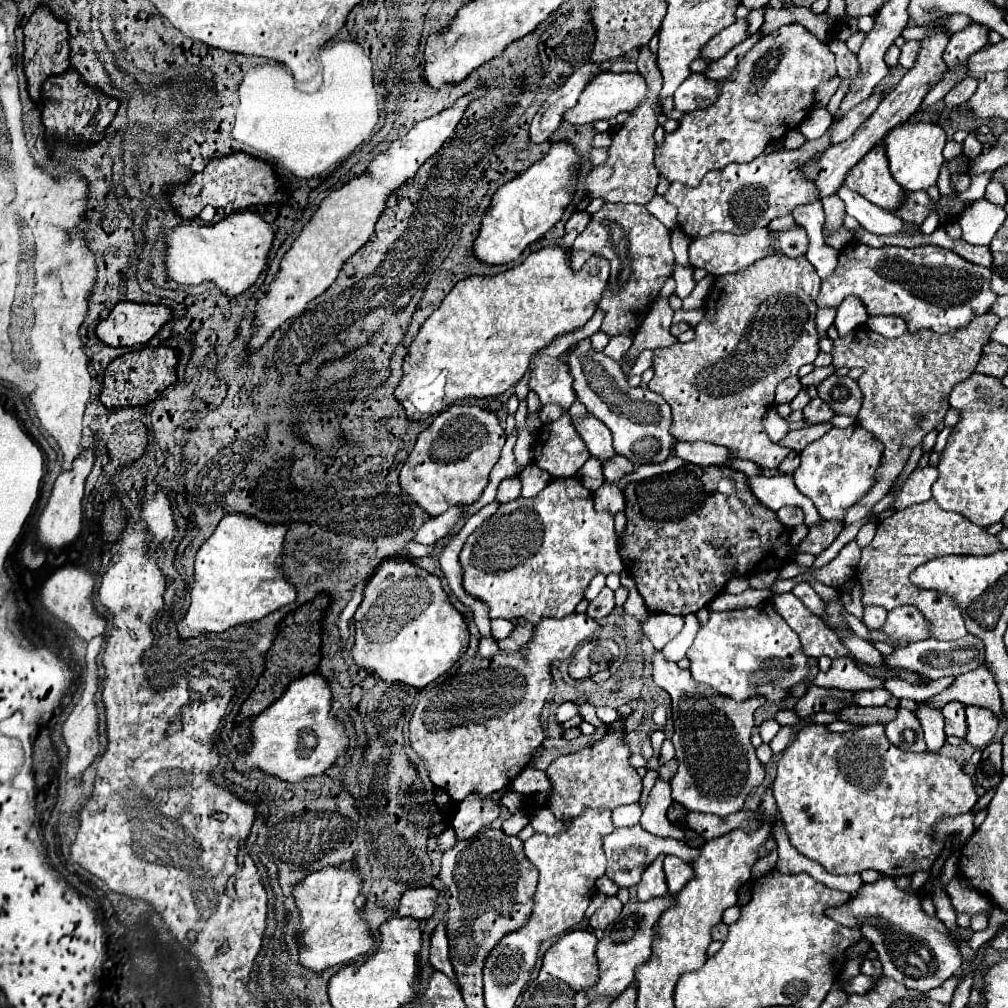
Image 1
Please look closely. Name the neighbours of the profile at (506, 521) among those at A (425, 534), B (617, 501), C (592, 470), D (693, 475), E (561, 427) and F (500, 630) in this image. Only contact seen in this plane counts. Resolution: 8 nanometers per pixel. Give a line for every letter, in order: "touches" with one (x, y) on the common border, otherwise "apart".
A: apart
B: touches (600, 510)
C: touches (584, 484)
D: touches (620, 554)
E: touches (563, 477)
F: touches (506, 619)

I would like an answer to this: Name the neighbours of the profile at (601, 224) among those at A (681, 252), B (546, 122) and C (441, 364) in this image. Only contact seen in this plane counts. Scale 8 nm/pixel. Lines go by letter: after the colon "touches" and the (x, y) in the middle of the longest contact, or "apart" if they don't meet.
A: touches (671, 247)
B: apart
C: touches (583, 265)

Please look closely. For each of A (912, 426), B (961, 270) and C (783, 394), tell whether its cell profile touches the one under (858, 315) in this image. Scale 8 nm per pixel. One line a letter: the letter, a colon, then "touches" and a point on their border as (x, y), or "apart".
A: touches (852, 328)
B: touches (860, 299)
C: apart

